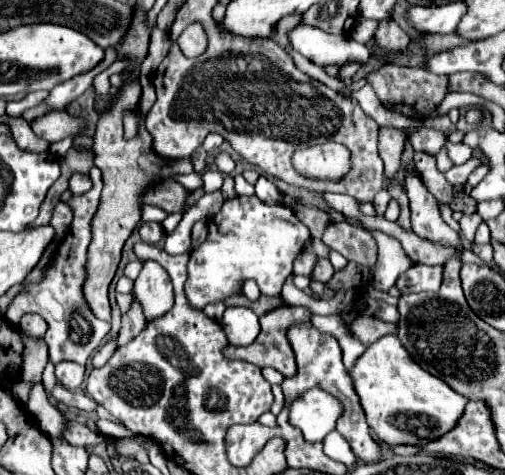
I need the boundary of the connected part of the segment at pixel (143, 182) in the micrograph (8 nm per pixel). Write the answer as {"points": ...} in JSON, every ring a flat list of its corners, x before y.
{"points":[[125,79,123,85,117,89,117,95,113,103,101,113,95,129,95,139,93,139,93,149,95,149,95,165,103,171,103,195,101,195,101,205,91,221,91,245,89,245,89,263,87,263,87,283,83,293,87,295,87,301,91,303,91,309,99,319,111,321,111,305,107,297,109,283,115,277,117,265,121,261,121,249,125,241,129,239,131,231,137,227,141,221,141,205,143,205,143,195,155,187,155,183,161,183,165,179,173,179,175,175,187,175,193,173,191,159,179,159,179,161,167,161,159,159,151,151,151,135,145,127,145,121,141,119,139,131,135,137,127,139,125,137,125,127,123,127,123,117,127,111,137,113,139,111,139,101,141,101,141,85,139,79]]}

